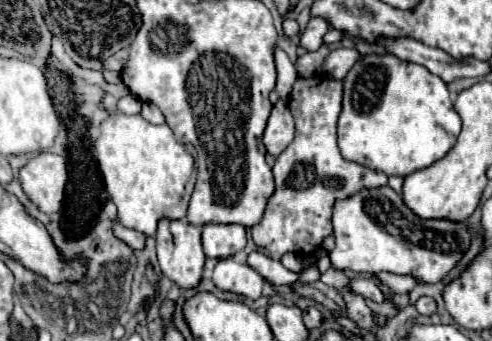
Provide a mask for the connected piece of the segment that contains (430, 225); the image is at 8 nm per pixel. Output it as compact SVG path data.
M389 186L361 190L357 196L337 200L333 206L335 250L329 254L335 270L353 272L391 272L415 276L419 284L441 282L461 260L461 252L469 250L469 224L453 220L423 220L407 208L403 198Z

